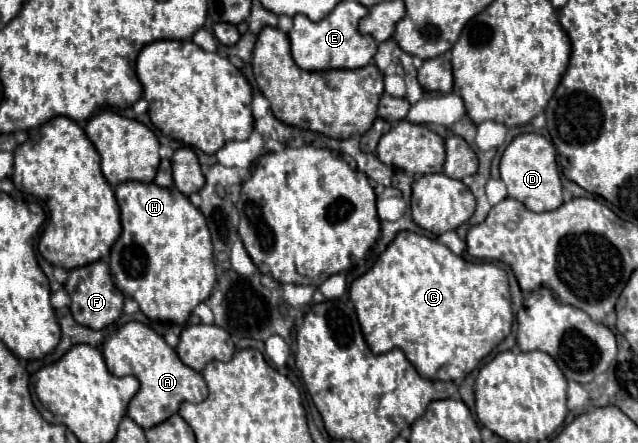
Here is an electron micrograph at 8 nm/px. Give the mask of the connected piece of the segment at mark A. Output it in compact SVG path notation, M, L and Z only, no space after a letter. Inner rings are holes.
M128 321L120 325L102 345L102 353L108 365L108 371L116 377L134 375L140 381L138 393L132 397L128 405L128 415L142 427L154 427L174 415L182 401L200 403L206 399L208 389L202 379L202 373L190 369L180 361L176 351L158 335L152 327L140 321Z

